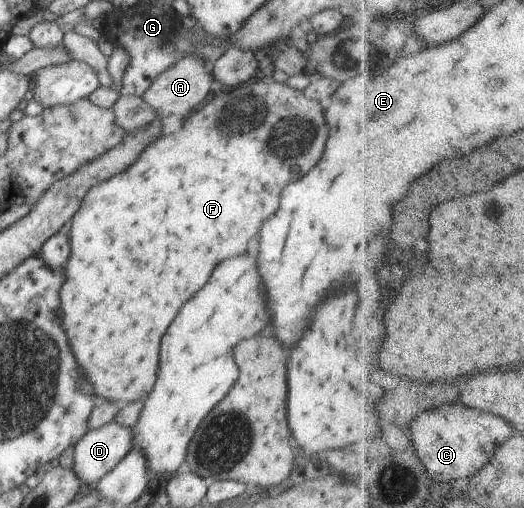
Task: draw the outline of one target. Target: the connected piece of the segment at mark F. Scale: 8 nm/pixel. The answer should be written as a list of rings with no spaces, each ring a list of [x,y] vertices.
[[[256,76],[252,81],[247,82],[246,86],[235,87],[233,92],[223,89],[202,109],[198,109],[196,112],[193,111],[186,117],[178,133],[169,134],[153,141],[153,143],[147,145],[131,165],[127,166],[125,171],[119,172],[117,175],[111,176],[107,181],[93,186],[86,193],[79,211],[70,220],[69,242],[71,242],[71,257],[68,257],[64,267],[66,282],[60,290],[60,318],[63,319],[63,327],[67,331],[71,349],[75,351],[75,357],[79,359],[79,365],[83,365],[83,371],[92,381],[97,398],[103,397],[105,400],[121,403],[122,405],[148,398],[158,378],[159,341],[165,335],[165,331],[171,325],[171,321],[175,319],[179,307],[185,301],[189,301],[201,287],[205,287],[205,283],[209,281],[209,275],[213,273],[213,269],[215,269],[215,265],[219,261],[223,261],[225,257],[229,257],[233,253],[245,251],[249,241],[259,233],[263,221],[269,219],[279,209],[281,191],[291,181],[295,181],[295,175],[299,175],[299,171],[303,171],[303,167],[299,167],[299,155],[305,153],[307,147],[313,145],[313,139],[317,135],[317,127],[323,121],[325,121],[325,117],[323,117],[321,103],[317,103],[314,99],[309,99],[304,94],[304,90],[290,88],[287,82],[276,82],[272,77],[260,78]]]

